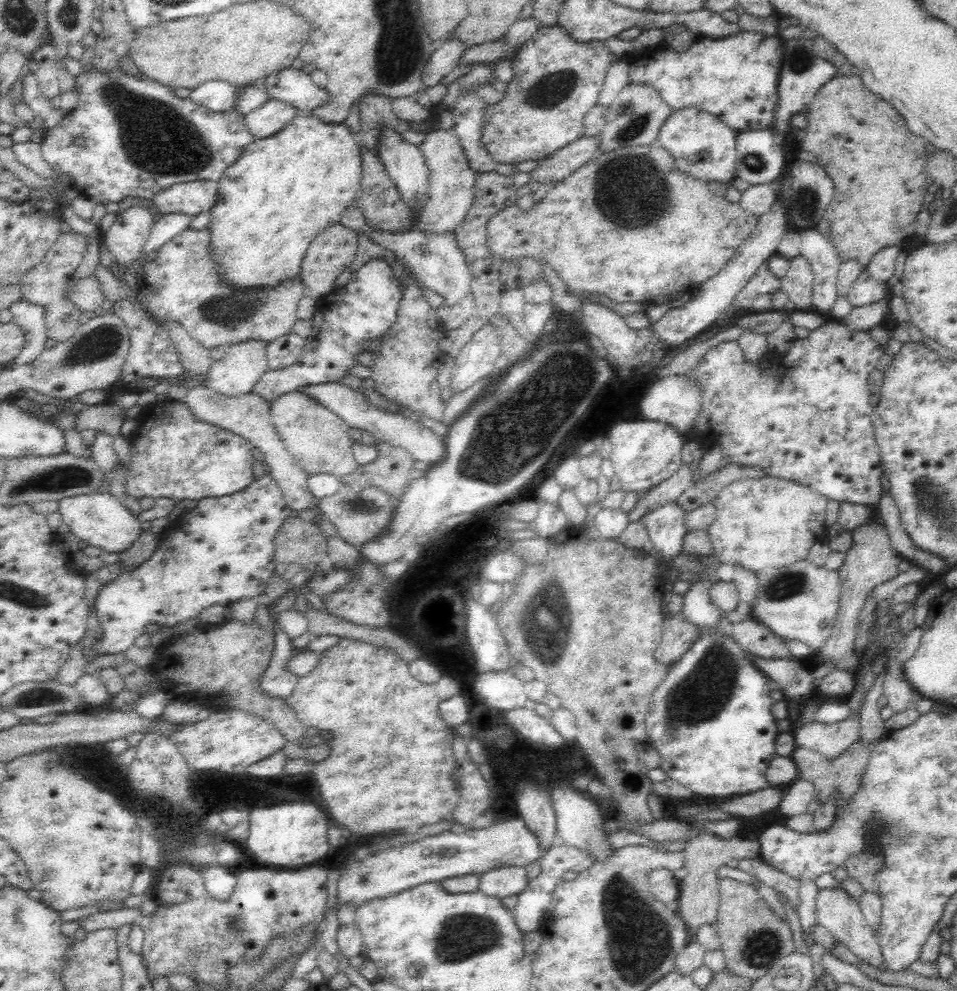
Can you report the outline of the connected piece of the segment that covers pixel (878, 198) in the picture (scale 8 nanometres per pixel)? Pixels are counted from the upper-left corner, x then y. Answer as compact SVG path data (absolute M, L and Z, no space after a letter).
M859 73L848 77L835 76L818 89L806 109L809 125L801 147L816 156L815 163L824 167L836 186L834 200L815 229L830 237L840 260L854 259L865 267L881 248L902 247L915 236L916 214L925 205L928 178L924 174L924 162L928 154L924 148L926 140L914 136L906 128L902 116L898 116L898 112L882 98L868 92L861 78Z

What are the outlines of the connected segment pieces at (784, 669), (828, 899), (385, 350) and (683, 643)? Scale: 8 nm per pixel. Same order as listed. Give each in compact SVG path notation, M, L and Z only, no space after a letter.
M750 653L747 655L747 659L751 663L754 663L754 666L758 667L770 681L776 682L786 698L794 698L794 700L806 700L806 698L810 698L814 693L812 682L816 679L823 679L828 673L836 670L833 662L824 662L824 664L816 664L814 667L808 668L804 665L804 662L801 662L796 658L766 659Z
M843 888L819 890L815 899L815 915L818 925L827 928L837 942L848 948L857 957L858 963L862 963L862 967L867 969L868 966L871 966L879 972L890 972L886 961L884 961L880 941L870 925L866 923L858 901L852 899Z
M406 276L406 286L398 307L396 322L384 333L382 346L376 353L376 364L371 367L370 384L378 394L393 403L403 404L415 412L423 412L433 421L443 422L445 403L440 398L436 375L445 362L444 353L438 350L438 342L444 331L438 329L440 321L436 309L424 299L420 287Z
M683 612L665 618L663 623L663 637L654 652L654 660L656 662L670 666L676 662L694 640L698 638L699 628L694 624L686 621Z

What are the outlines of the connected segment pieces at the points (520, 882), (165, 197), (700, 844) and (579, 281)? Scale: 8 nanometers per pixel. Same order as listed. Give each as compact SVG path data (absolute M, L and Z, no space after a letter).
M519 866L495 868L479 877L479 891L497 899L521 893L529 881L525 867Z
M193 180L173 184L153 198L163 215L182 212L197 215L211 210L218 196L218 183L211 180Z
M700 831L686 842L684 851L683 872L679 874L679 908L678 914L686 923L688 934L691 938L702 924L714 924L717 919L720 904L719 878L717 871L729 860L753 859L759 856L758 839L752 842L748 839L740 839L738 836L722 838L717 834Z
M652 143L646 147L623 147L607 153L600 152L590 162L583 164L570 174L550 186L548 192L538 201L527 209L522 209L514 202L510 206L494 212L494 216L490 216L488 224L486 224L486 247L491 258L502 259L504 261L519 261L522 257L532 257L532 259L547 264L566 285L575 294L582 292L594 292L594 294L586 294L593 296L608 296L610 300L622 304L623 302L641 302L647 304L652 302L656 297L671 298L676 293L691 294L700 285L708 282L710 278L717 276L719 272L726 266L726 263L733 257L737 248L750 236L750 232L754 230L754 224L758 222L758 217L747 213L738 205L737 202L730 202L725 197L714 194L708 188L708 182L698 179L685 172L680 172L676 168L674 157L670 152L661 148L659 145Z

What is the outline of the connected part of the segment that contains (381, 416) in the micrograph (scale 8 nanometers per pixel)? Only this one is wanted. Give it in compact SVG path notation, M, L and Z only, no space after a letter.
M331 382L319 385L298 386L295 392L306 393L316 399L320 405L338 415L349 427L356 427L374 435L378 441L391 443L395 448L404 449L414 461L422 461L430 466L438 464L445 457L444 438L436 435L429 426L425 427L419 420L388 413L378 409L360 391L355 391L342 383Z

